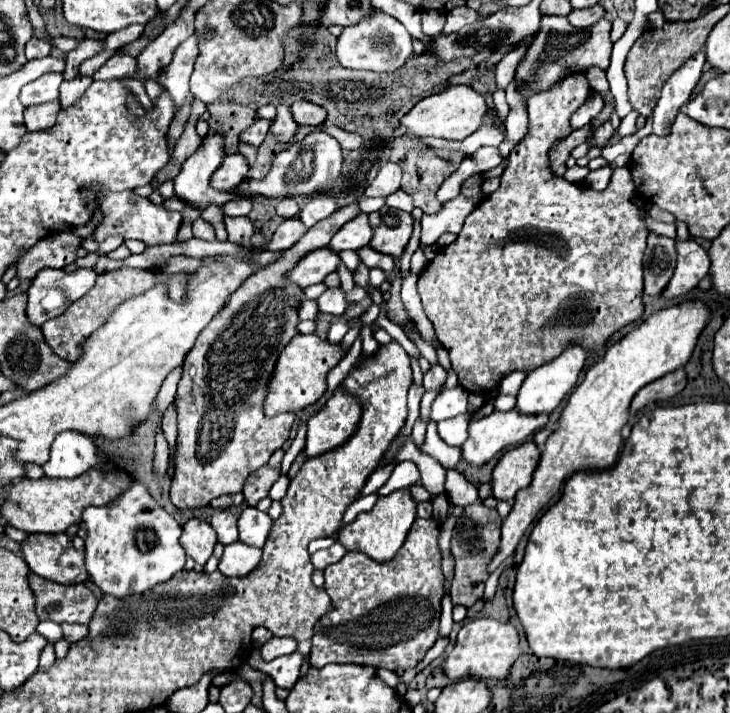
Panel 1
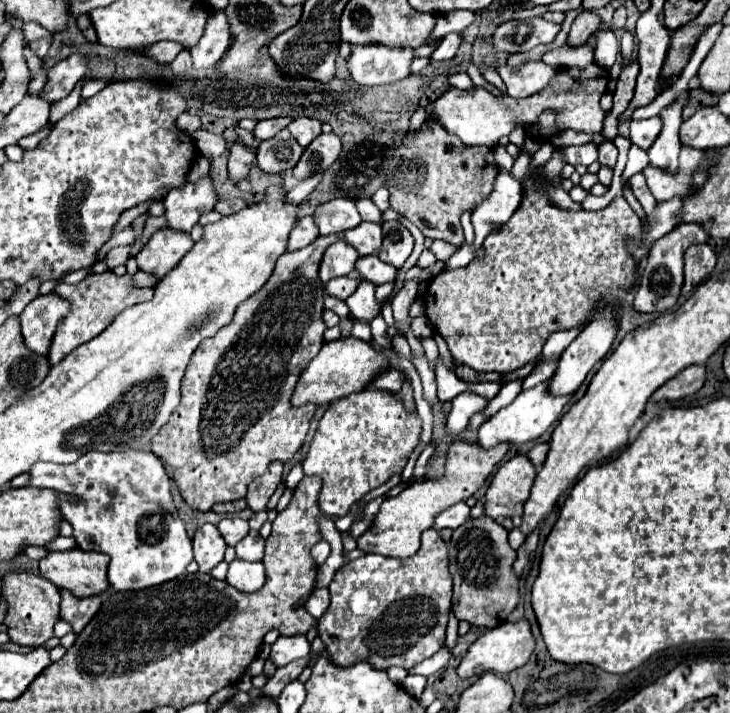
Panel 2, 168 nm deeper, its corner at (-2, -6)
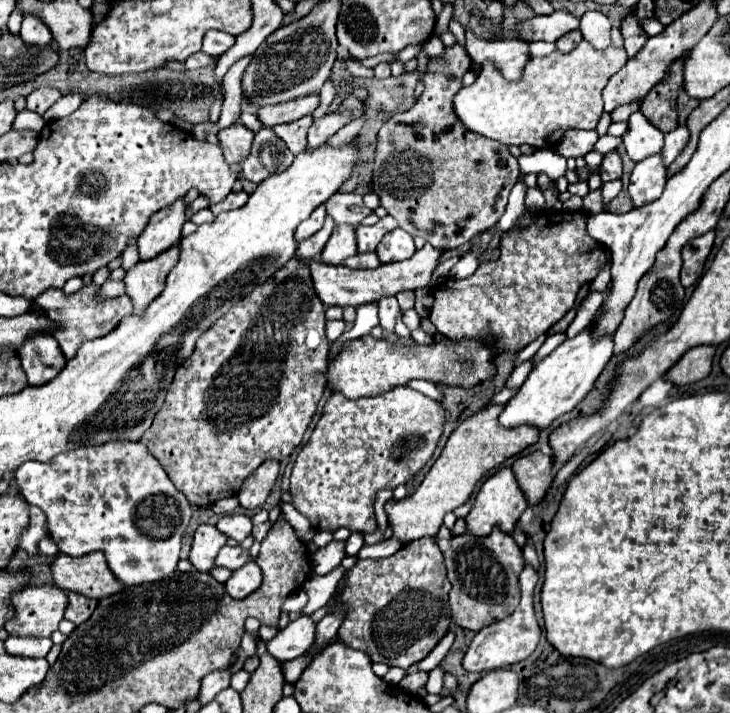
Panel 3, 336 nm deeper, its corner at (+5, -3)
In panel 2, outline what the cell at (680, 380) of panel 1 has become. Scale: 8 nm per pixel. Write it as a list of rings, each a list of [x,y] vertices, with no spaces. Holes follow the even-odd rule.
[[[691,365],[677,377],[669,379],[665,385],[661,385],[653,395],[651,401],[677,401],[685,395],[693,395],[699,391],[705,383],[705,365]]]

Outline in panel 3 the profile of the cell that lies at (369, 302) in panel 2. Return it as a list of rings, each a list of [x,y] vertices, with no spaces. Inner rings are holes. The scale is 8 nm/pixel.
[[[362,304],[362,306],[358,306],[358,316],[356,316],[356,322],[354,322],[354,328],[346,330],[344,334],[333,342],[329,351],[329,360],[334,359],[344,342],[370,334],[376,324],[378,324],[378,308],[376,308],[376,304]]]

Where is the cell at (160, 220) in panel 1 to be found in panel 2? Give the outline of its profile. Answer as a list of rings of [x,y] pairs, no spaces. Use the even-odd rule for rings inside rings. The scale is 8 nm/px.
[[[163,227],[155,231],[147,245],[139,251],[139,269],[157,277],[167,275],[193,247],[193,239],[185,231],[171,231]]]

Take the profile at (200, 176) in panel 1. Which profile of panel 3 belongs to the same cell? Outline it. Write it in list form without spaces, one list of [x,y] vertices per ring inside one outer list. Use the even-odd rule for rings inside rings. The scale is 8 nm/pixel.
[[[180,198],[150,218],[148,228],[138,238],[140,260],[152,260],[178,242],[182,224],[186,222],[186,208],[188,206]]]

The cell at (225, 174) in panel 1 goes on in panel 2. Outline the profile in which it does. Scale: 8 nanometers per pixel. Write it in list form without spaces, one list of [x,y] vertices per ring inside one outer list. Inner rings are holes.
[[[239,143],[231,145],[229,147],[229,165],[227,165],[229,167],[229,179],[233,183],[239,183],[239,181],[247,179],[253,161],[255,161],[253,149],[249,149],[245,145],[239,145]]]

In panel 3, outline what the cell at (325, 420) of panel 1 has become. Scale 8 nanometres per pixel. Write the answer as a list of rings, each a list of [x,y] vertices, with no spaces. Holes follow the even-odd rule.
[[[408,386],[394,388],[382,396],[358,398],[358,400],[350,400],[344,394],[334,392],[326,402],[322,418],[318,420],[310,440],[296,458],[290,480],[292,506],[310,520],[314,530],[336,532],[338,528],[348,528],[350,532],[360,534],[376,532],[378,530],[378,522],[374,516],[376,492],[382,488],[394,490],[400,484],[406,484],[426,466],[444,432],[444,422],[446,414],[442,404],[430,400],[428,396]]]

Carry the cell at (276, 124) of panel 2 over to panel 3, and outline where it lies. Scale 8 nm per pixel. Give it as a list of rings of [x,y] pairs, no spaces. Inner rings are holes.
[[[310,94],[310,96],[302,96],[284,104],[274,104],[274,106],[264,106],[258,110],[258,118],[264,126],[272,128],[276,124],[284,124],[284,122],[294,122],[300,120],[302,116],[310,116],[316,108],[320,106],[320,96],[318,94]]]

